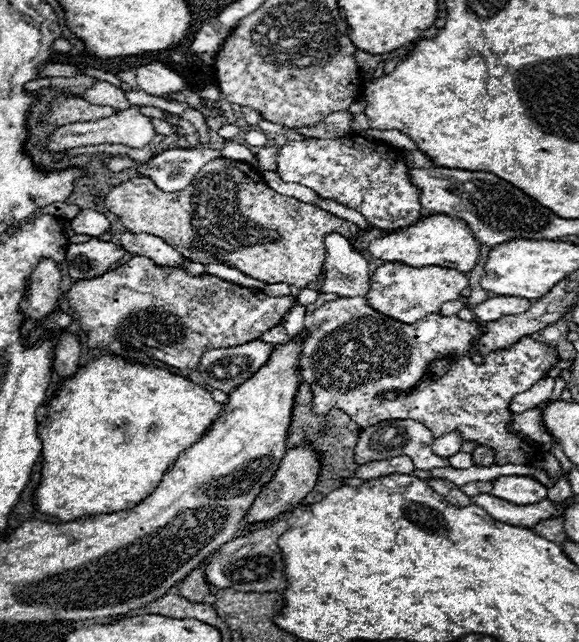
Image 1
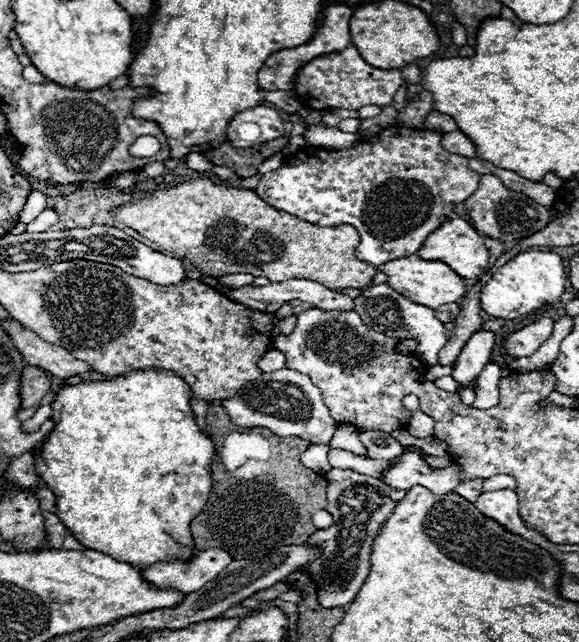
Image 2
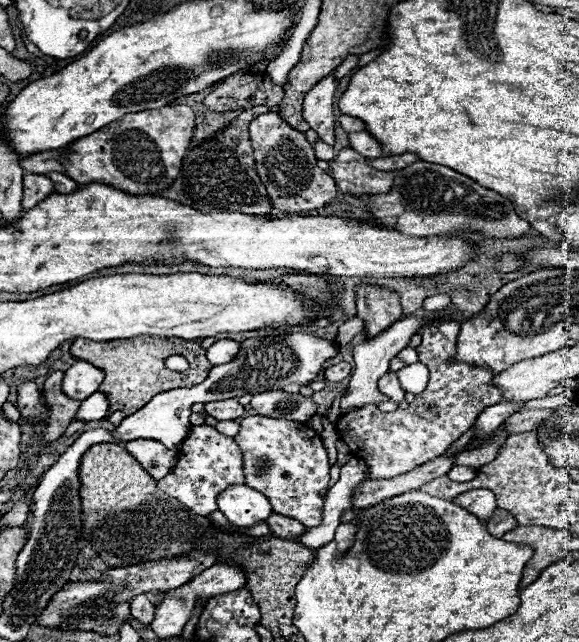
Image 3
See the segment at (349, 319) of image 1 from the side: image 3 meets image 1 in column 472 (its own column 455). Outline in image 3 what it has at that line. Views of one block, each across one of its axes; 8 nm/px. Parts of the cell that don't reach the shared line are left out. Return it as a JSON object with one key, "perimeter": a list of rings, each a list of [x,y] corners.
{"perimeter":[[[444,322],[422,330],[422,344],[416,352],[420,362],[428,366],[430,380],[426,390],[420,392],[408,408],[382,412],[374,404],[368,404],[340,416],[336,422],[338,434],[348,444],[350,452],[366,462],[368,478],[394,478],[442,456],[464,432],[472,428],[486,406],[500,402],[498,390],[492,390],[492,396],[474,398],[474,388],[490,384],[494,374],[484,366],[454,362],[458,330],[460,322]]]}

